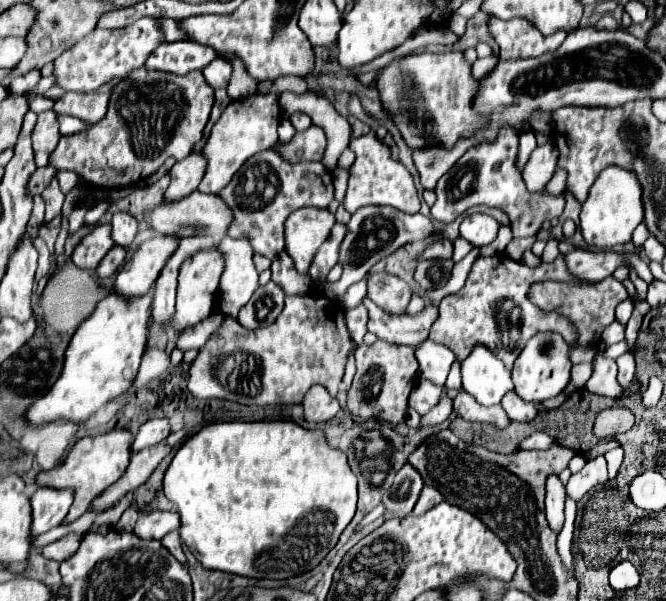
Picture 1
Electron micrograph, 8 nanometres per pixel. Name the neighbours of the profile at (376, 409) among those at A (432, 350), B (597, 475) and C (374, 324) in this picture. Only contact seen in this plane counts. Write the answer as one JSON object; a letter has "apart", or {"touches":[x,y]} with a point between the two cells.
{"A":{"touches":[417,363]},"B":"apart","C":{"touches":[396,343]}}

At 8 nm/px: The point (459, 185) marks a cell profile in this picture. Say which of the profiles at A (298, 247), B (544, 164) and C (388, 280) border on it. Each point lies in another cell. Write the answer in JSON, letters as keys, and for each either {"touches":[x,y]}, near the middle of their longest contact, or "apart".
{"A":"apart","B":{"touches":[526,187]},"C":"apart"}

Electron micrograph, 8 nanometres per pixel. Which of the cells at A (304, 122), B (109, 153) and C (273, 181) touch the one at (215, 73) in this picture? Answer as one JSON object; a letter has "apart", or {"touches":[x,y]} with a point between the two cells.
{"A":"apart","B":{"touches":[206,81]},"C":"apart"}

